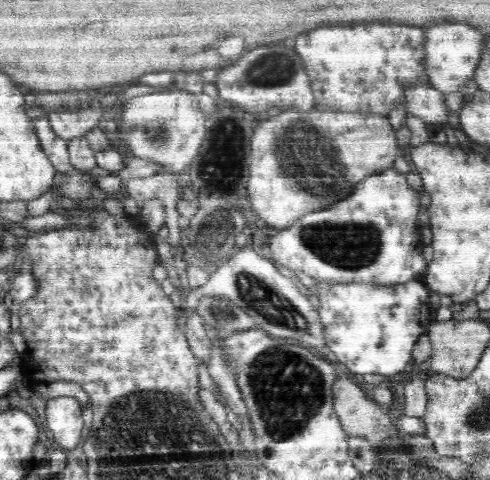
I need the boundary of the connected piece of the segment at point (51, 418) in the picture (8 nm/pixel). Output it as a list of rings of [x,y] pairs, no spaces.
[[[62,396],[49,399],[46,404],[46,420],[49,430],[62,448],[75,448],[83,434],[83,408],[77,399]]]

